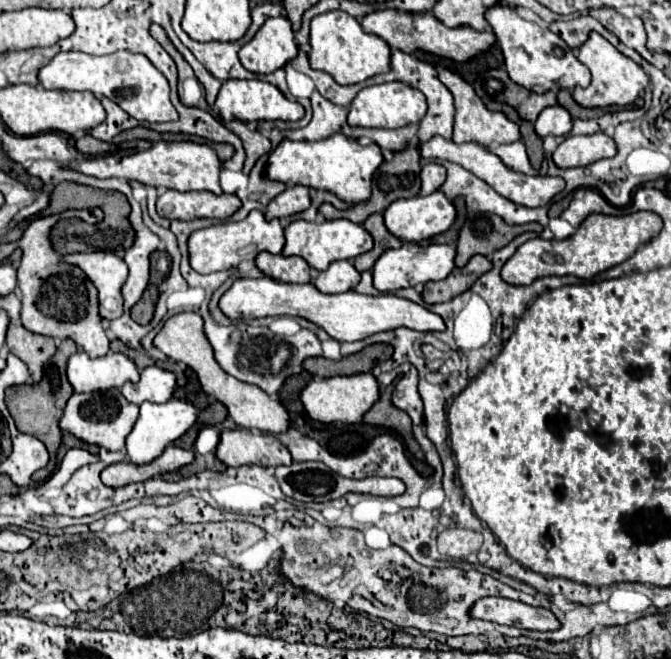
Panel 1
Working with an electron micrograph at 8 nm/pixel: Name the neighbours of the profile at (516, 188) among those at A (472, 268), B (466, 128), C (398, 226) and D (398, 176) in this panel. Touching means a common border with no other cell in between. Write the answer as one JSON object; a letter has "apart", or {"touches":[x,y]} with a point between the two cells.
{"A":"apart","B":{"touches":[470,141]},"C":"apart","D":{"touches":[421,153]}}

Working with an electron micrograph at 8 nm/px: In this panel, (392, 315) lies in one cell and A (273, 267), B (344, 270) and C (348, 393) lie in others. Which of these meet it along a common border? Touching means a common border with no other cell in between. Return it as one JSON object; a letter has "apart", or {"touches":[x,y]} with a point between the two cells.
{"A":{"touches":[285,281]},"B":{"touches":[330,293]},"C":"apart"}

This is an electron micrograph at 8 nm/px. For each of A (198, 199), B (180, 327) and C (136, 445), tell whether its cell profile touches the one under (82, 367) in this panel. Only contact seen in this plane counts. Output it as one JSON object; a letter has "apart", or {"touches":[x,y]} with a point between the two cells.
{"A":"apart","B":"apart","C":"apart"}

